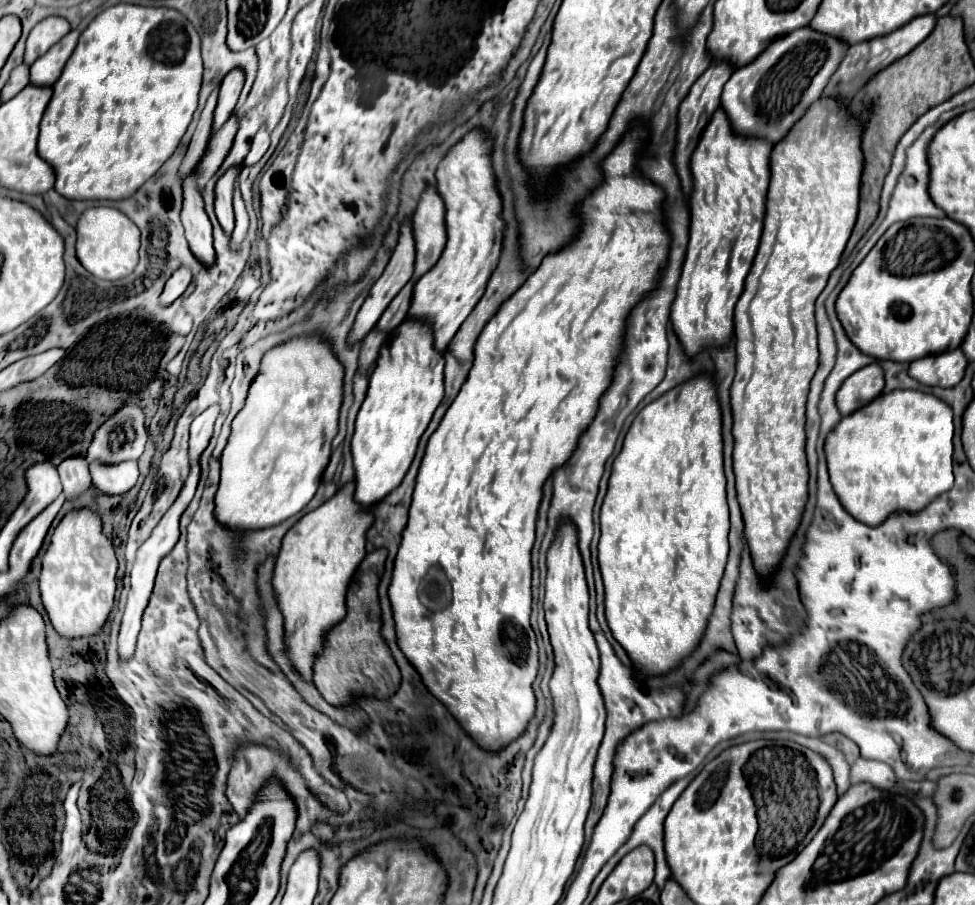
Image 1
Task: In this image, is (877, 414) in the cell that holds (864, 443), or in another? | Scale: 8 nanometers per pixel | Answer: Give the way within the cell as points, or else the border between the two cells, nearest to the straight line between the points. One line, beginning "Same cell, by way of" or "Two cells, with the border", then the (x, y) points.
Same cell, by way of (867, 429)

